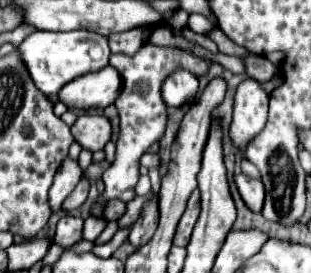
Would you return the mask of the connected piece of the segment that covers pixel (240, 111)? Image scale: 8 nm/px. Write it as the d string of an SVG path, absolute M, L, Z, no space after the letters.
M245 79L235 93L235 109L231 123L231 139L239 149L257 135L267 123L269 95L255 79Z

